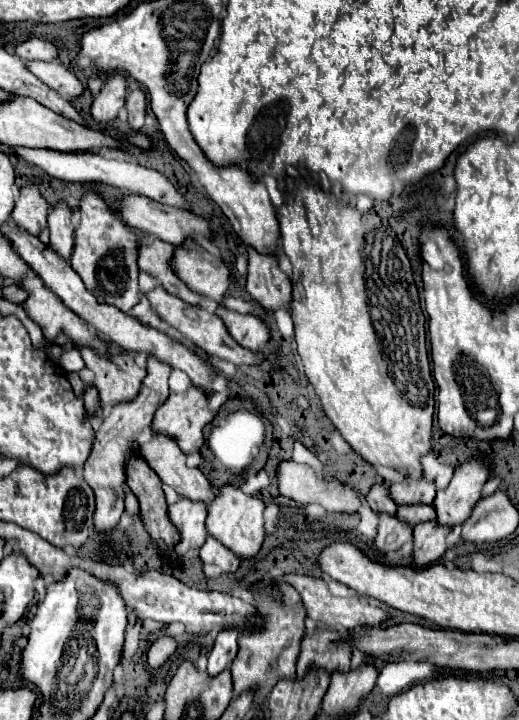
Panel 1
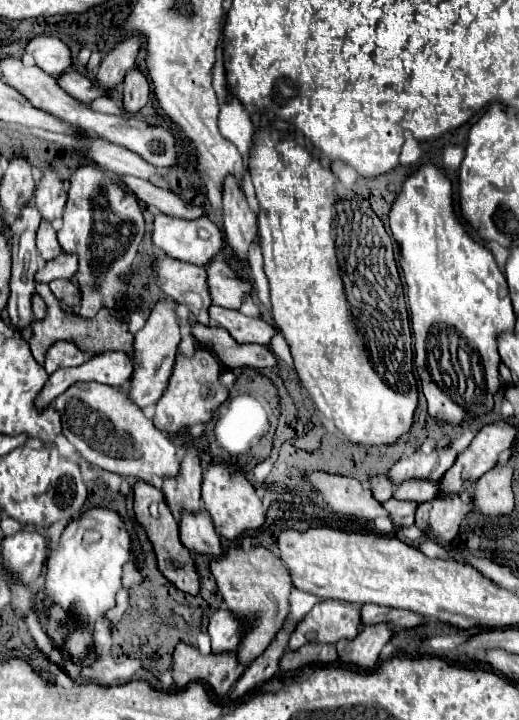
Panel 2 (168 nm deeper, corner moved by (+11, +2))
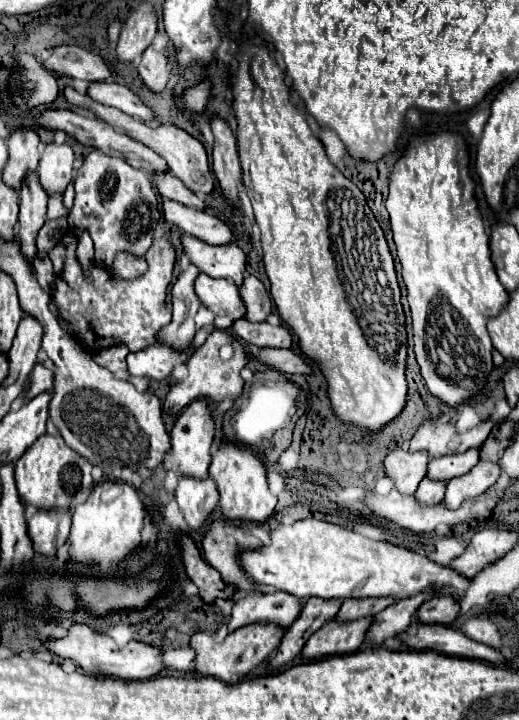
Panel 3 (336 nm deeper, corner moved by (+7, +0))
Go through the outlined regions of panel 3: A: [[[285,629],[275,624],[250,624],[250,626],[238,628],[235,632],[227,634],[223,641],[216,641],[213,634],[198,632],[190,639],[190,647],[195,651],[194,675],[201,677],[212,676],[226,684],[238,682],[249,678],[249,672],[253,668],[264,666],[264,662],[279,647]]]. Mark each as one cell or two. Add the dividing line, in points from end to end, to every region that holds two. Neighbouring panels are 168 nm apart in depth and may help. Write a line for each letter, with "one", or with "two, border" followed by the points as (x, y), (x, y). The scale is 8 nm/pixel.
A: one

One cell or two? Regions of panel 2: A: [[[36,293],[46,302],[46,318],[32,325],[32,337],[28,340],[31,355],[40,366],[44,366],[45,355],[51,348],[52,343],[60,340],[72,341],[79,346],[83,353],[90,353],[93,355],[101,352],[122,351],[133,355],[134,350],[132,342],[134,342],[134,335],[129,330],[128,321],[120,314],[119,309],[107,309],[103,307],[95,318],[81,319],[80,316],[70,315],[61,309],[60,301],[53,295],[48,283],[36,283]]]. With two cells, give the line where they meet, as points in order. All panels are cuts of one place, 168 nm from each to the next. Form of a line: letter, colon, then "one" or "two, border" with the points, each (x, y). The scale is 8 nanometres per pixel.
A: one

